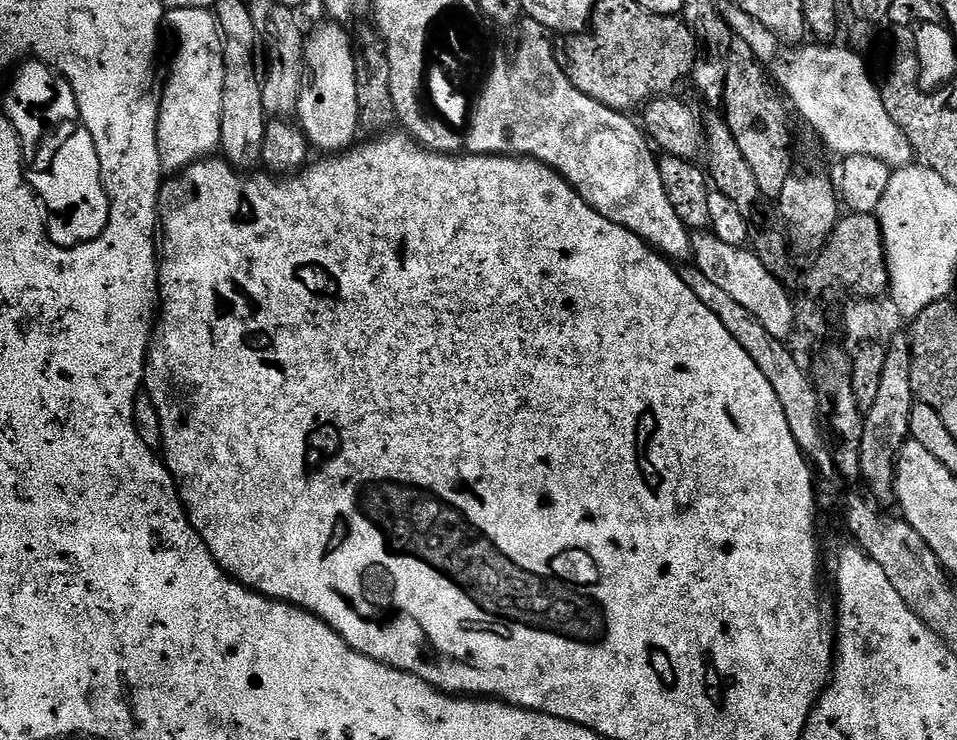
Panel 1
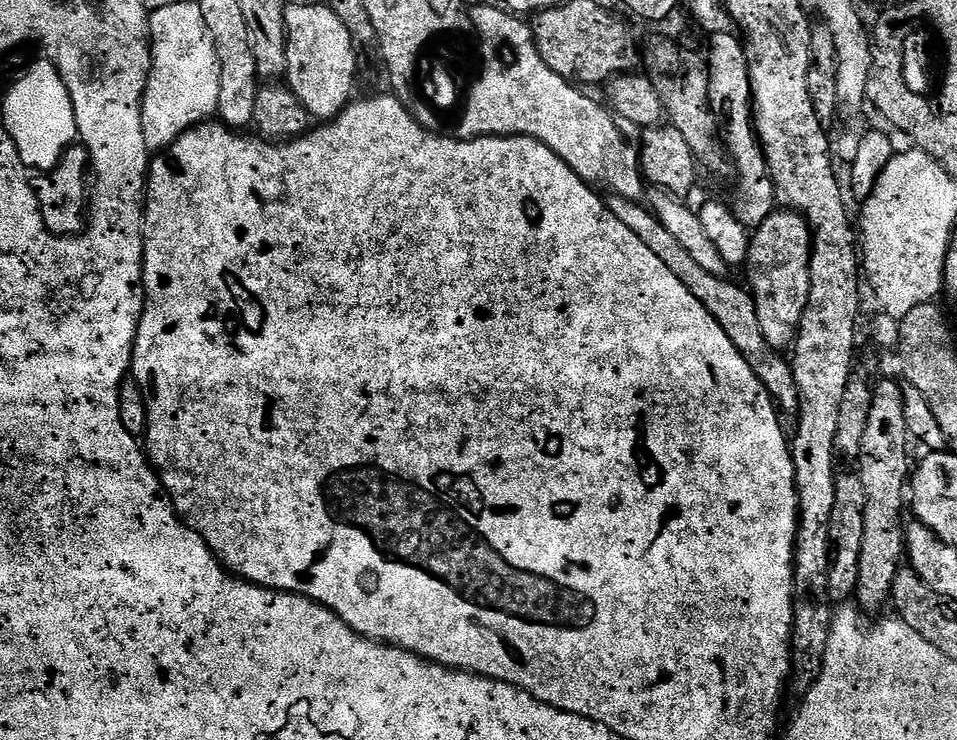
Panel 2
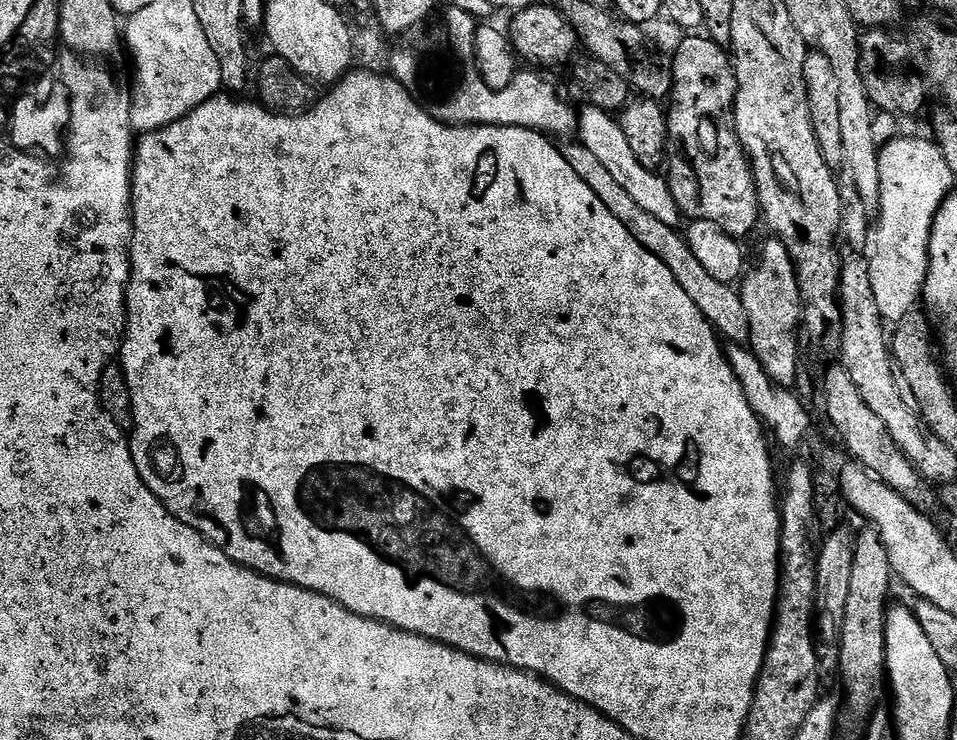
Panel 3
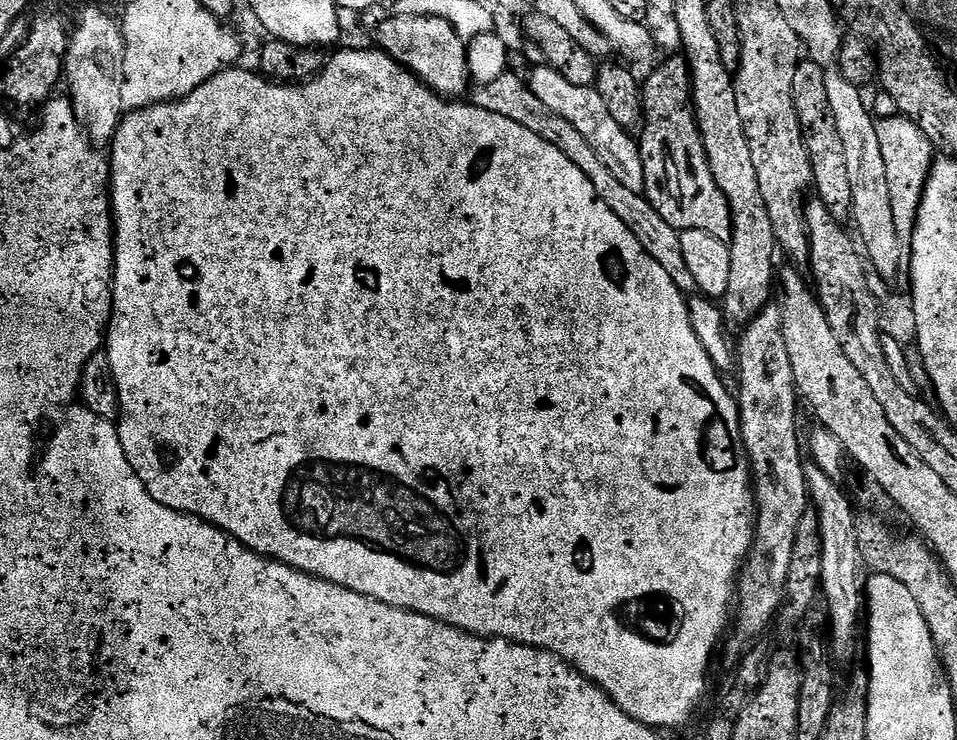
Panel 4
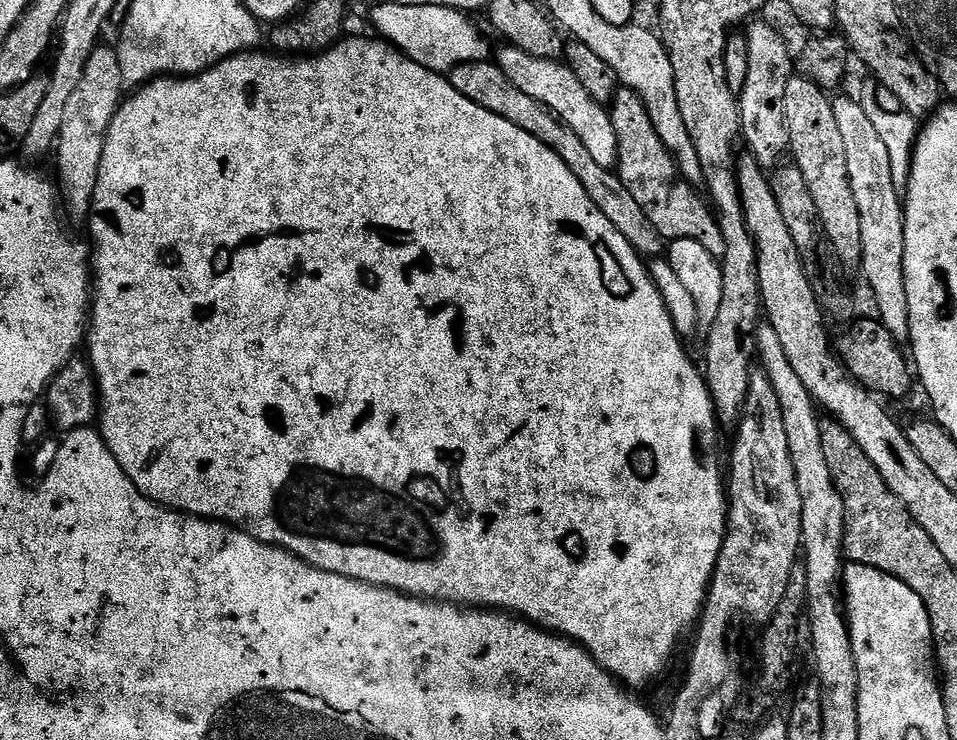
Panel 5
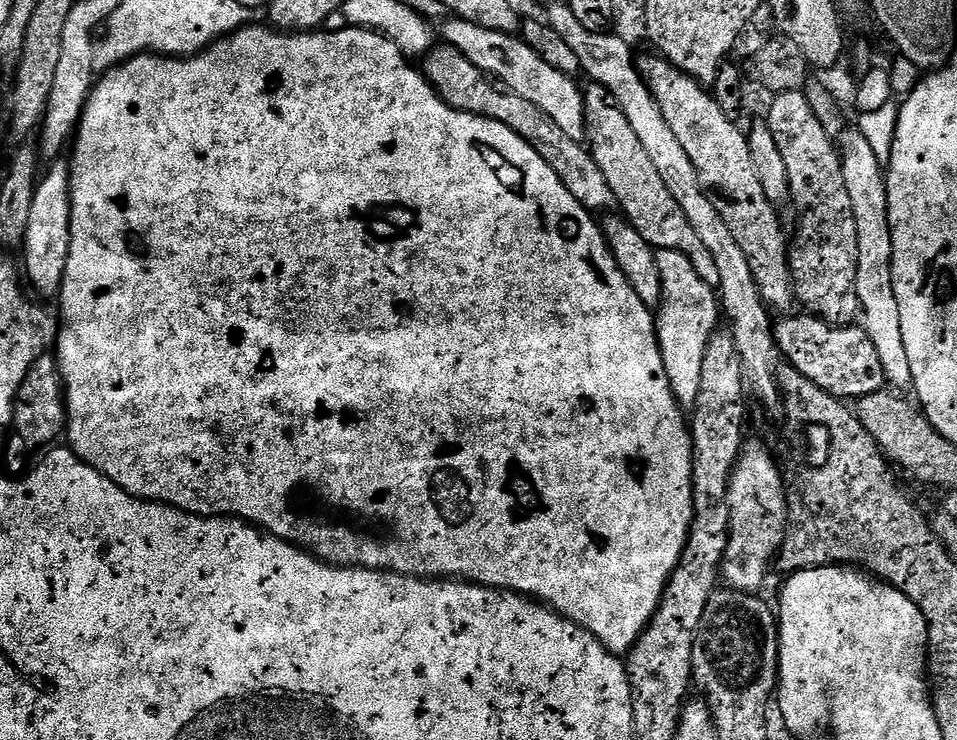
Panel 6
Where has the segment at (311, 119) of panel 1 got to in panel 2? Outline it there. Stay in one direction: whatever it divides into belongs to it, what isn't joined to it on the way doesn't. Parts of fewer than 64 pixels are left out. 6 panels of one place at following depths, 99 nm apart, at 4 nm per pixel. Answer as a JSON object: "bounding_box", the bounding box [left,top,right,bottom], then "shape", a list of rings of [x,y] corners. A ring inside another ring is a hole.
{"bounding_box":[285,3,358,122],"shape":[[[289,3],[285,10],[285,34],[288,45],[286,46],[286,83],[292,92],[306,106],[309,117],[317,121],[327,122],[353,99],[352,87],[356,84],[358,69],[356,54],[351,46],[350,35],[346,26],[327,3],[322,4],[293,4]]]}

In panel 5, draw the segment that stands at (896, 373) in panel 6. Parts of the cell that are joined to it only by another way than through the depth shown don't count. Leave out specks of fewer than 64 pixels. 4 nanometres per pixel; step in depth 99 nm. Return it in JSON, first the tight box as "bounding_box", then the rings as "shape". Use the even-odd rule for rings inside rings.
{"bounding_box":[832,94,909,346],"shape":[[[845,94],[838,95],[832,100],[832,109],[834,110],[834,118],[838,122],[838,130],[842,130],[842,146],[846,146],[846,170],[850,170],[850,190],[854,190],[854,202],[858,206],[858,218],[862,218],[862,265],[864,264],[864,280],[872,287],[872,296],[876,299],[876,308],[878,319],[881,324],[886,326],[886,330],[890,330],[890,334],[901,346],[909,343],[908,338],[908,303],[906,302],[906,278],[904,277],[904,205],[902,203],[901,193],[894,184],[893,175],[890,170],[890,153],[886,150],[885,143],[882,142],[881,135],[874,130],[874,125],[870,122],[869,115],[862,110],[859,100],[851,100]]]}

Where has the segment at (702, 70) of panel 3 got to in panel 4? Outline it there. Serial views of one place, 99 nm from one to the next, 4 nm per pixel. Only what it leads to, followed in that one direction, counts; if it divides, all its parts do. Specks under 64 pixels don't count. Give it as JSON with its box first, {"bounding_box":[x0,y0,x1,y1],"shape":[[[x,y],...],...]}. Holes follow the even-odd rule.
{"bounding_box":[638,55,732,241],"shape":[[[683,55],[670,57],[657,72],[649,74],[648,81],[643,81],[642,127],[639,132],[638,143],[644,175],[642,194],[650,206],[654,206],[654,210],[658,210],[658,214],[662,214],[662,218],[666,218],[666,222],[670,222],[670,226],[674,226],[679,233],[706,230],[706,234],[714,234],[714,238],[731,241],[732,215],[722,190],[718,190],[718,182],[714,182],[714,174],[710,174],[706,150],[702,146],[702,134],[696,125],[696,113],[692,111],[692,71]]]}

